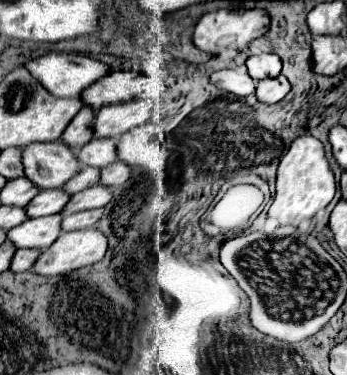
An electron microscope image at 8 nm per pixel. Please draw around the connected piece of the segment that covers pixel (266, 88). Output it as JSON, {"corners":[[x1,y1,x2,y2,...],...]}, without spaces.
{"corners":[[279,74,277,78,265,78,257,82,257,100,265,102,265,104,275,104,279,100,283,100,289,92,289,80]]}

